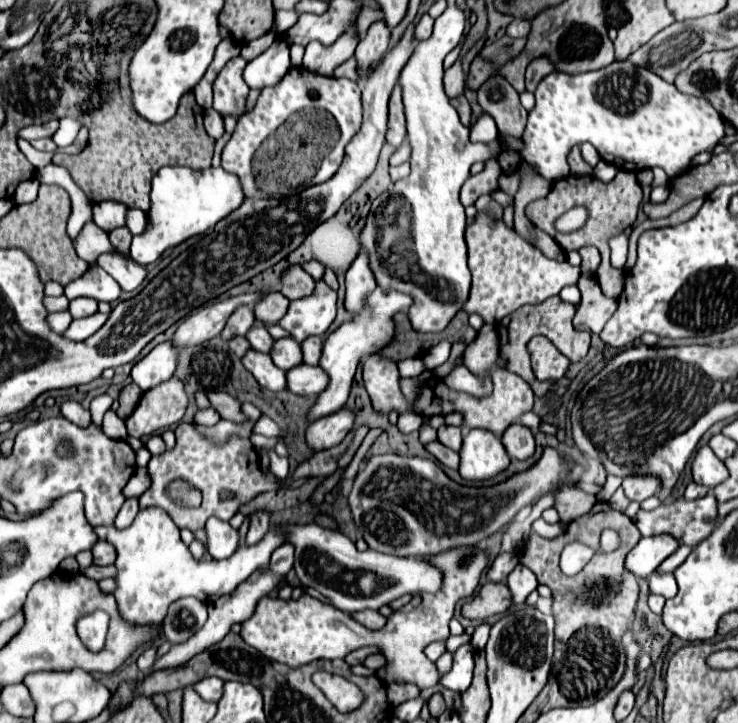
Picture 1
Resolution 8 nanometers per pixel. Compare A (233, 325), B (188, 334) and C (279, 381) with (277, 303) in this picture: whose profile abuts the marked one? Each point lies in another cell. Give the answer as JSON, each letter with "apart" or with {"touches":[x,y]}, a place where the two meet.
{"A":{"touches":[254,314]},"B":{"touches":[260,298]},"C":"apart"}

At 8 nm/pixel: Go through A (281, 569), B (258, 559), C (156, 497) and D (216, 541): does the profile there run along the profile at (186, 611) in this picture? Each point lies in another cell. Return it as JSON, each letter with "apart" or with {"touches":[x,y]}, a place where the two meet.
{"A":{"touches":[198,630]},"B":{"touches":[182,598]},"C":"apart","D":"apart"}

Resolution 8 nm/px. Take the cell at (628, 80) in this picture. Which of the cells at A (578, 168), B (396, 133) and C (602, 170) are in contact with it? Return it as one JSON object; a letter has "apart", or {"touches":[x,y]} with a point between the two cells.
{"A":{"touches":[568,157]},"B":"apart","C":{"touches":[610,163]}}

